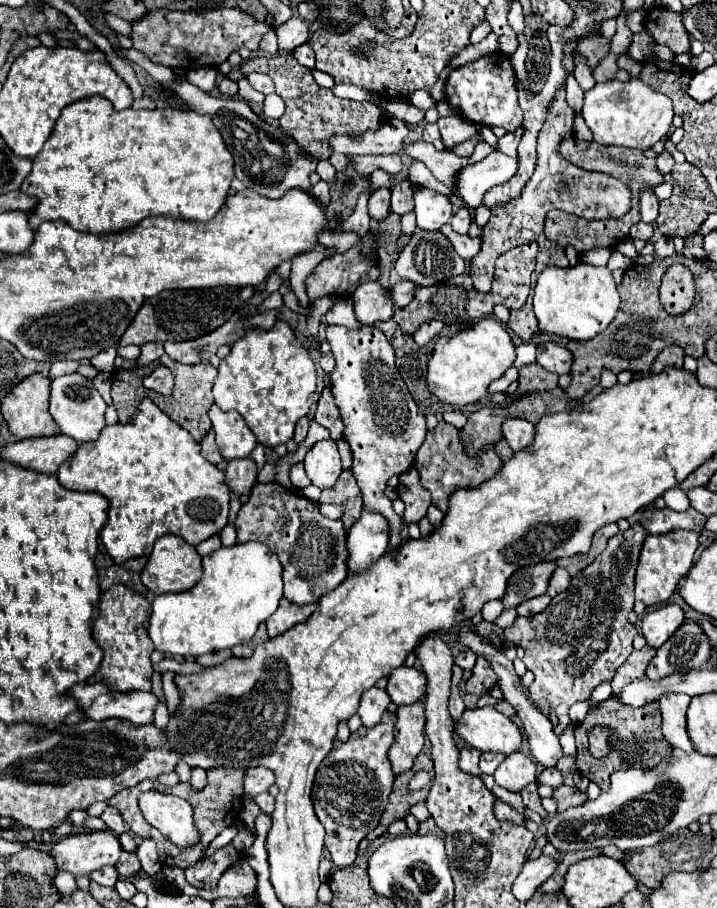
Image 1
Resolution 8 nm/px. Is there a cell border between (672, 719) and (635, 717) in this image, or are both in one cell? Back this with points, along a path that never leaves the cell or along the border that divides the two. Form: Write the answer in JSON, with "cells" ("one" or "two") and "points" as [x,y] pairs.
{"cells":"two","points":[[658,701],[660,715],[662,716],[662,733],[665,737],[665,740],[667,740],[667,742],[671,744],[672,747]]}

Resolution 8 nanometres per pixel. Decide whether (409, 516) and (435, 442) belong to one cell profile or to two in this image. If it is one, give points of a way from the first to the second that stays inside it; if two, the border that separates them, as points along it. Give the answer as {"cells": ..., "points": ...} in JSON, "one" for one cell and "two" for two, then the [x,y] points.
{"cells":"two","points":[[414,465],[415,468],[417,468],[417,470],[419,471],[420,481],[423,485],[423,488],[426,488],[430,492],[432,504]]}

